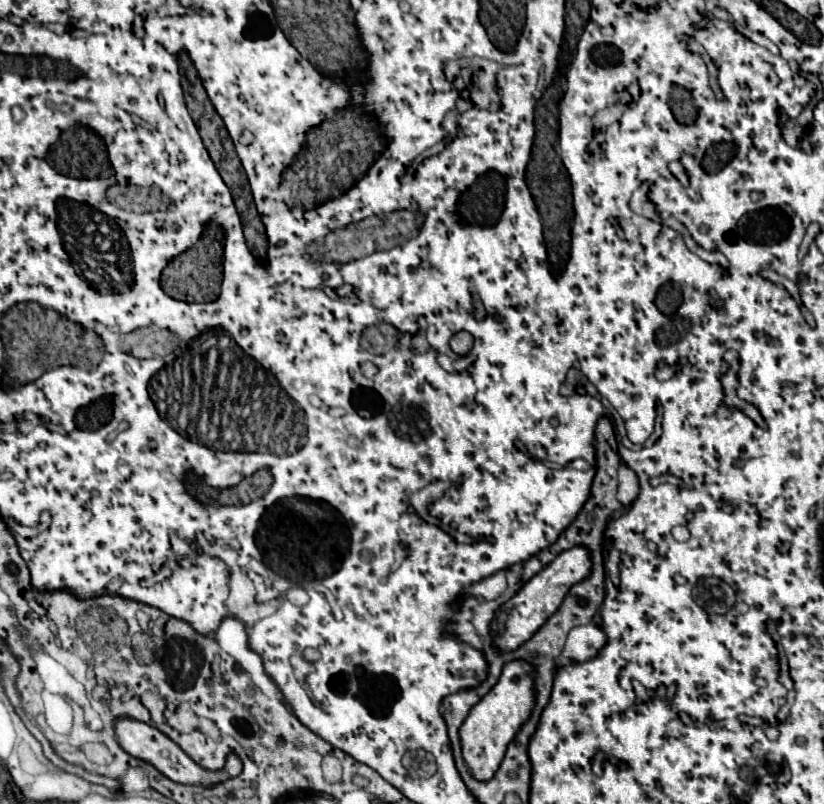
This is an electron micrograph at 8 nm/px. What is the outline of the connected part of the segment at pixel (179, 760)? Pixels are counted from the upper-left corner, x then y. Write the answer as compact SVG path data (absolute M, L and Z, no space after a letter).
M128 716L116 718L116 720L114 720L114 730L116 730L118 744L120 744L130 756L154 764L164 776L168 776L170 780L180 782L180 784L212 786L212 784L216 784L216 782L222 782L222 780L232 778L232 776L238 776L238 774L242 772L242 760L240 760L236 754L230 754L230 756L228 756L224 770L220 770L220 772L206 772L206 770L202 770L198 764L194 764L192 758L186 756L184 750L182 750L176 742L172 742L166 734L162 734L158 728L154 728L154 726L150 726L150 724L144 724L144 722L140 722L140 720L132 720L132 718L128 718Z

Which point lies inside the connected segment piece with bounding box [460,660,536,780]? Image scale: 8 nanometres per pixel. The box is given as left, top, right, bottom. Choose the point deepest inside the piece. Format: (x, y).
(491, 726)

